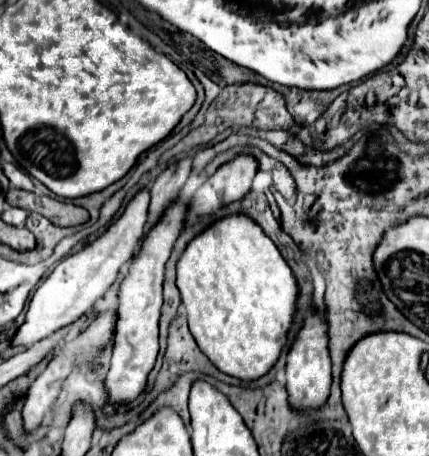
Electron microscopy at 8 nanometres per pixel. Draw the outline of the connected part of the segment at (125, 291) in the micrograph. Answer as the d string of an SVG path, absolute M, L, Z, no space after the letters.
M174 202L164 214L152 224L148 236L144 236L140 250L132 258L128 272L122 274L118 282L118 320L116 334L112 338L112 366L106 376L106 386L110 392L110 402L130 402L134 400L146 384L148 372L154 368L158 354L158 318L162 308L162 280L164 280L164 264L170 258L170 250L184 228L186 220L186 204Z

